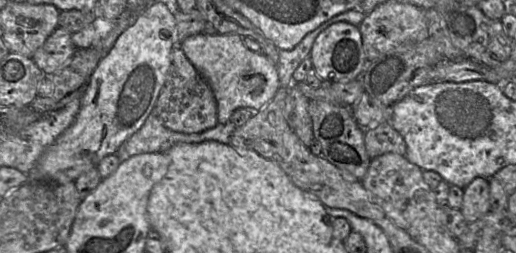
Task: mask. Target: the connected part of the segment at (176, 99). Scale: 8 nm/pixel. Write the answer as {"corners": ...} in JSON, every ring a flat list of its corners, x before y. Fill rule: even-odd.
{"corners":[[179,46,172,51,165,84,152,111,157,111,163,125,174,132,201,133,218,124,217,103,212,90]]}

